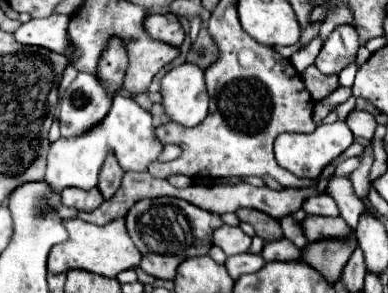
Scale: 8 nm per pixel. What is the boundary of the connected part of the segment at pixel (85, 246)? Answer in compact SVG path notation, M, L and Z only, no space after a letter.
M65 219L63 223L67 227L69 239L51 249L47 261L47 269L51 273L67 273L71 269L83 269L103 277L117 277L121 271L135 269L139 265L141 253L129 239L129 233L125 229L125 219L115 219L103 227L97 227L93 223L83 223L81 219Z

